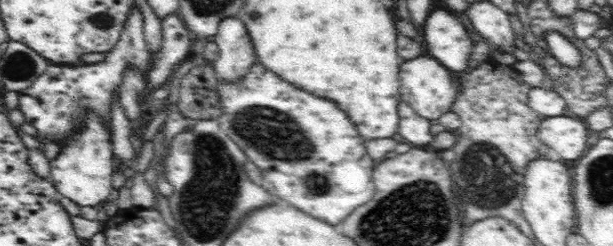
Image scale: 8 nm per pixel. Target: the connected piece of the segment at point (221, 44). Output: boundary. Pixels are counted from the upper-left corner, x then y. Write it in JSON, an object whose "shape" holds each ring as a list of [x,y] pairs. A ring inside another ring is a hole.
{"shape":[[[237,17],[223,19],[213,41],[218,45],[218,57],[213,61],[218,81],[241,81],[257,60],[247,28]]]}

